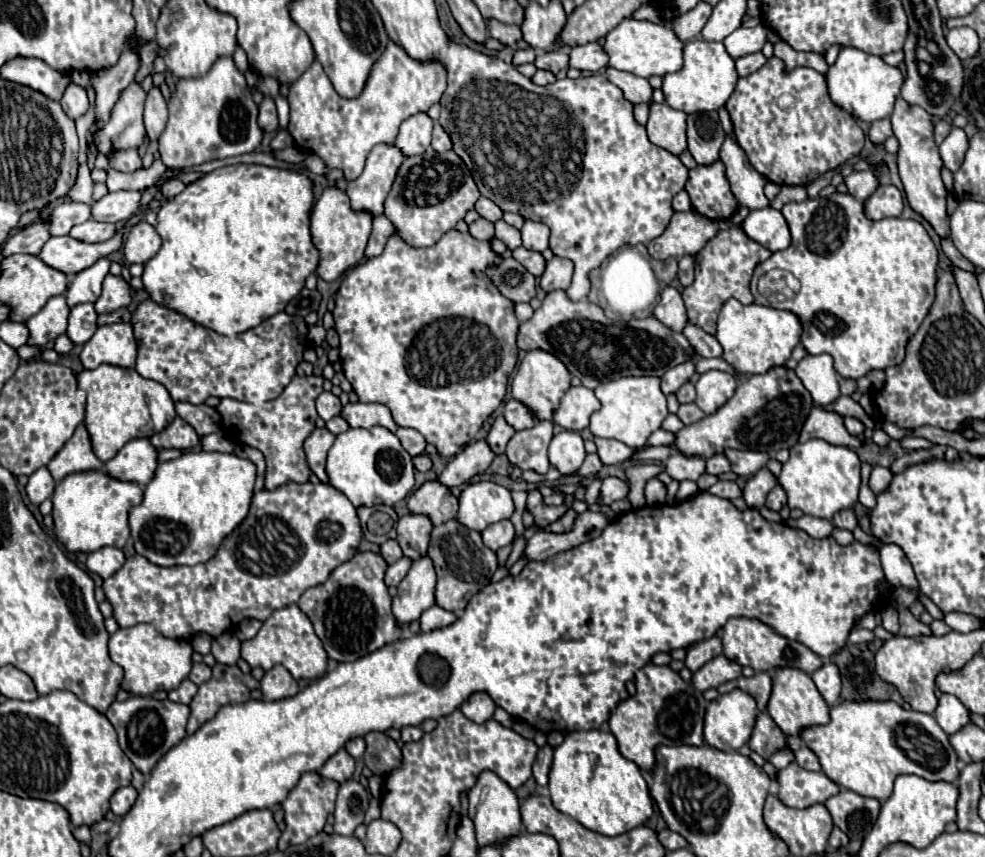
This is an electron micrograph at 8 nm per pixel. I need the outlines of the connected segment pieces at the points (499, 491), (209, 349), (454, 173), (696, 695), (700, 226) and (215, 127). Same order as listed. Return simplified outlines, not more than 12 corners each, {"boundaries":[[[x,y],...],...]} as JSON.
{"boundaries":[[[490,481],[468,485],[458,521],[474,531],[510,519],[510,491]],[[146,299],[136,371],[172,401],[276,399],[308,345],[300,315],[220,335]],[[454,151],[406,157],[384,215],[434,245],[480,191]],[[666,665],[636,673],[608,725],[642,771],[660,745],[704,745],[702,691]],[[674,213],[650,241],[658,261],[696,257],[718,235],[718,221]],[[232,57],[180,79],[168,169],[252,153],[258,105]]]}

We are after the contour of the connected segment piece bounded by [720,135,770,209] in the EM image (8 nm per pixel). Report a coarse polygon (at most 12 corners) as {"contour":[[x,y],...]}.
{"contour":[[730,135],[720,161],[740,205],[762,209],[766,179]]}

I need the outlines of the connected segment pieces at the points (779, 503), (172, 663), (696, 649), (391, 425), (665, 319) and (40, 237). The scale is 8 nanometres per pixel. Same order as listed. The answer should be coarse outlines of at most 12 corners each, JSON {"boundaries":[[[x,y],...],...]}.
{"boundaries":[[[776,485],[766,499],[766,507],[780,511],[786,505],[786,493]],[[152,625],[118,629],[110,659],[134,695],[172,691],[192,669],[192,647]],[[718,635],[692,645],[684,663],[694,671],[722,655]],[[348,403],[340,415],[350,427],[398,429],[380,403]],[[662,291],[654,317],[676,331],[688,325],[682,295]],[[36,221],[8,237],[2,255],[38,255],[50,223]]]}

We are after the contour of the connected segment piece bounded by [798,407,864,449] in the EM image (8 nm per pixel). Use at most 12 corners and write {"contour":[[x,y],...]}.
{"contour":[[814,407],[800,431],[800,443],[824,439],[830,445],[862,447],[838,413]]}

